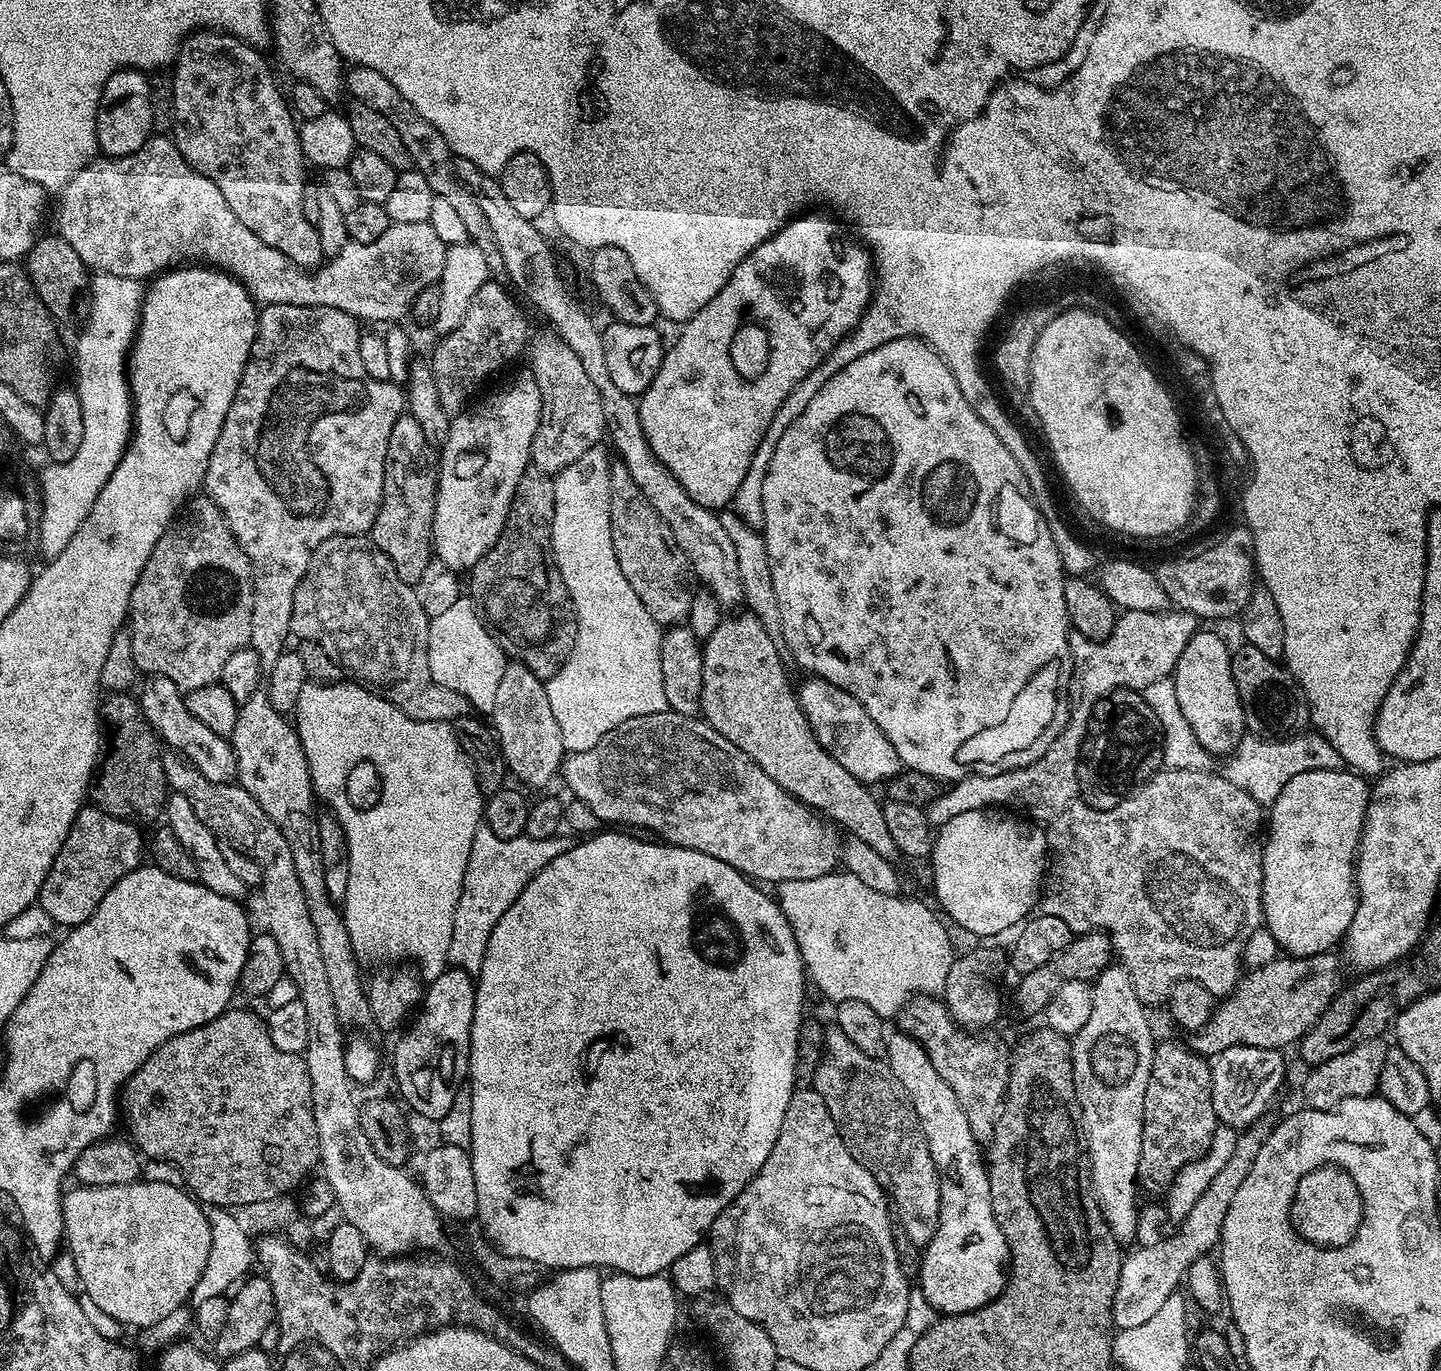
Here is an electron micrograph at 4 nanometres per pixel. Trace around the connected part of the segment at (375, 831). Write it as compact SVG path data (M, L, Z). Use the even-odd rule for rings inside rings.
M310 682L306 686L302 686L302 695L298 697L298 706L296 707L296 711L294 713L294 727L296 729L296 733L300 735L300 741L304 747L306 762L308 763L310 778L312 779L313 793L315 793L315 795L319 797L323 803L325 800L325 802L332 807L329 808L331 815L335 816L336 821L338 821L338 823L342 826L344 837L348 843L348 857L350 858L350 882L346 882L346 894L344 895L342 901L342 911L344 913L344 921L346 922L346 930L350 934L350 942L356 951L357 960L360 962L369 960L372 964L380 964L376 966L384 966L389 962L411 962L418 969L419 975L423 977L425 981L431 982L434 978L438 978L442 975L442 973L444 973L444 969L449 967L450 964L448 961L448 955L450 954L450 934L454 934L454 910L458 906L458 898L462 894L462 882L464 881L464 875L466 874L466 862L470 862L470 846L474 842L474 834L482 826L484 806L486 803L485 793L480 790L480 777L476 775L473 761L470 759L468 753L464 751L460 738L456 734L455 727L453 727L453 725L447 720L415 720L414 718L410 718L406 714L402 714L402 710L398 706L394 706L389 700L382 698L377 692L372 691L370 688L364 687L364 685L359 682L341 682L339 684L318 684L315 682Z

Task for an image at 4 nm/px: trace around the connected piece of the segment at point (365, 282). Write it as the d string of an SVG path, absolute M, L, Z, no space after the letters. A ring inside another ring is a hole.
M159 134L149 136L148 141L142 146L142 150L138 150L134 154L89 160L82 170L78 170L78 174L74 174L74 178L70 178L70 182L59 193L60 209L56 212L56 224L60 227L57 228L58 235L66 242L70 242L70 246L74 246L78 258L82 258L82 262L93 273L114 274L122 278L144 282L149 278L161 275L165 270L171 269L181 262L199 262L201 265L219 268L222 272L228 272L244 285L249 296L256 301L257 305L281 304L282 306L337 308L346 314L355 316L357 321L360 322L365 322L364 320L400 320L403 316L407 317L411 313L414 298L418 298L419 292L426 290L426 286L439 281L442 274L442 266L446 266L448 245L442 242L442 238L438 238L437 232L434 231L434 226L430 226L428 222L393 223L374 242L363 244L362 242L349 240L346 246L342 246L342 250L337 256L331 257L327 262L321 264L319 268L315 270L299 268L294 262L290 262L290 258L286 258L286 254L282 254L282 250L274 250L274 246L266 246L266 242L262 242L262 238L258 238L258 234L254 230L250 230L250 226L242 226L242 222L238 222L238 217L234 214L234 210L230 210L226 198L222 198L222 190L218 190L218 186L214 186L214 182L210 182L210 178L206 178L201 172L188 165L186 158L182 158L176 141L167 135L164 136L159 136Z

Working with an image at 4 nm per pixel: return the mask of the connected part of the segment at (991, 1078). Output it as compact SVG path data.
M917 994L900 1009L898 1013L899 1031L914 1038L926 1050L934 1070L942 1074L946 1086L954 1090L954 1098L958 1098L958 1106L962 1106L962 1114L966 1114L966 1122L970 1122L970 1130L974 1138L981 1142L992 1139L992 1127L1000 1117L1000 1110L1004 1107L1004 1096L1008 1093L1008 1066L1010 1063L1009 1049L1004 1049L996 1040L987 1040L984 1034L973 1034L971 1031L959 1027L950 1010L944 1005L943 999L932 994Z

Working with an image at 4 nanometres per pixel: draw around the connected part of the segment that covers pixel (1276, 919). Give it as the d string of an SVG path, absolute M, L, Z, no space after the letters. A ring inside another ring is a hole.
M1310 770L1306 774L1298 774L1286 782L1282 794L1270 805L1270 815L1266 820L1267 833L1262 858L1262 910L1264 911L1263 927L1274 934L1278 946L1289 956L1313 956L1333 951L1336 943L1343 941L1348 934L1348 927L1356 913L1356 858L1360 851L1360 835L1364 832L1364 815L1368 812L1370 784L1365 777L1351 770Z

